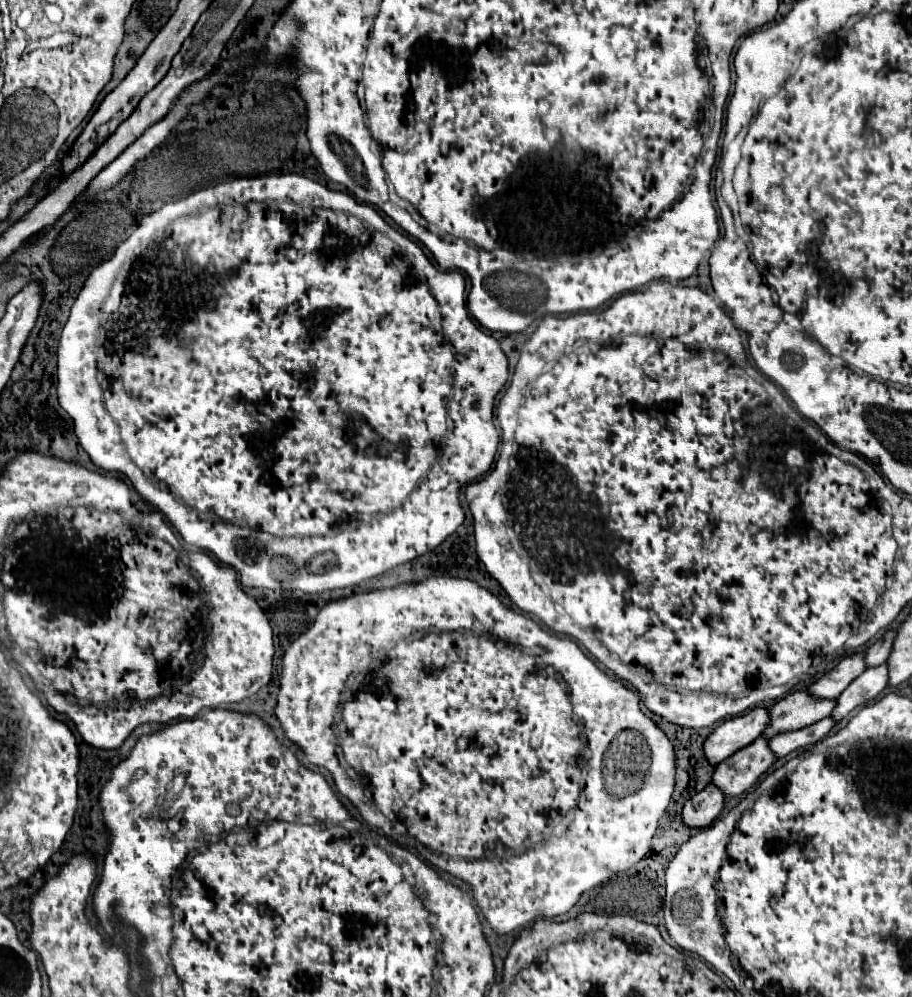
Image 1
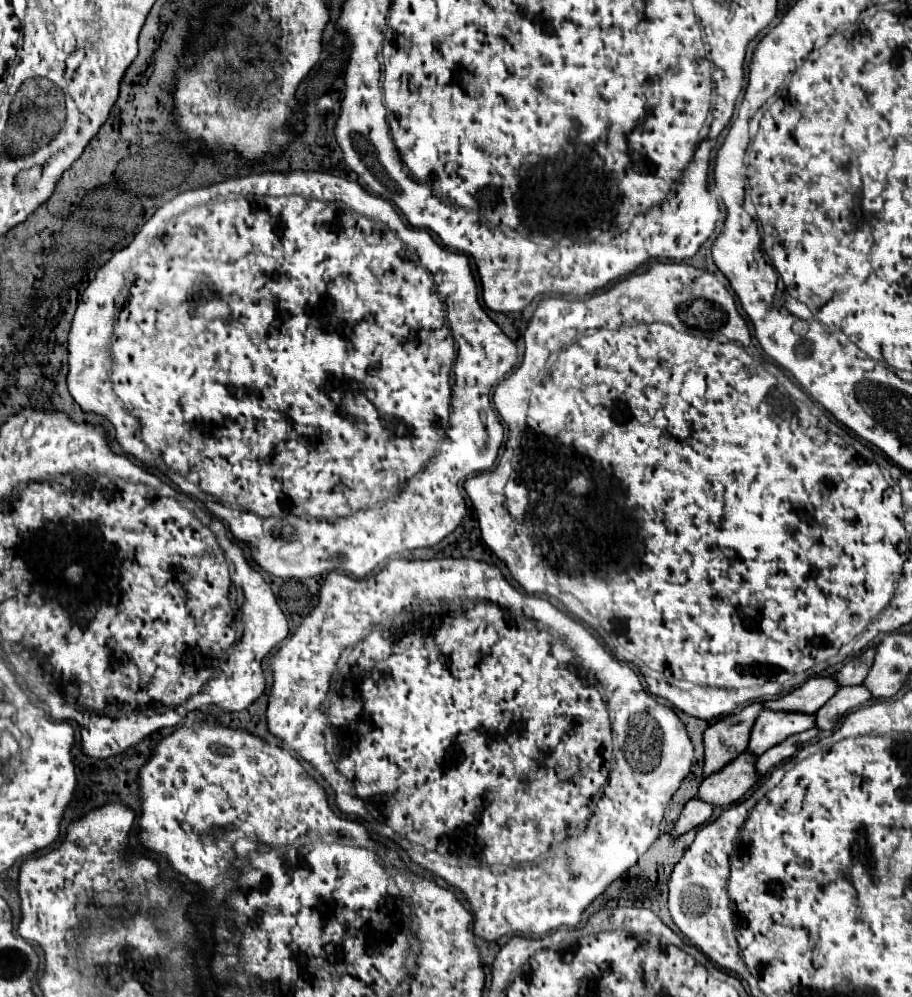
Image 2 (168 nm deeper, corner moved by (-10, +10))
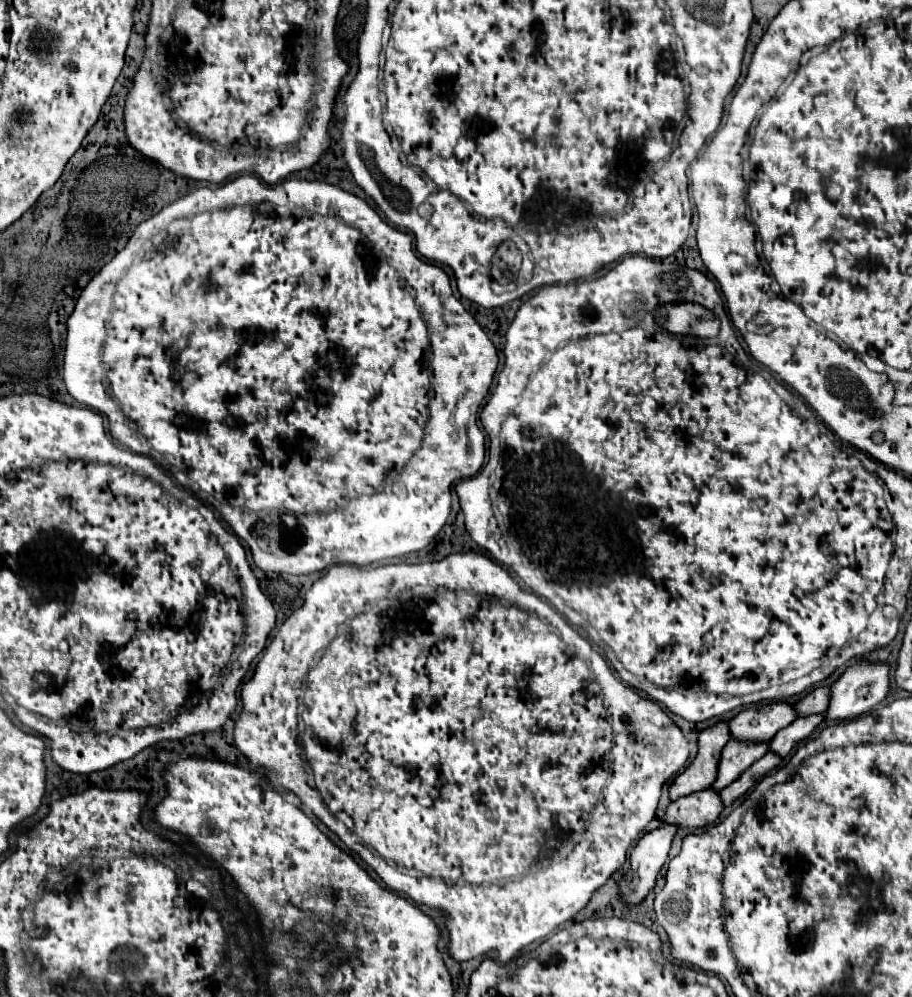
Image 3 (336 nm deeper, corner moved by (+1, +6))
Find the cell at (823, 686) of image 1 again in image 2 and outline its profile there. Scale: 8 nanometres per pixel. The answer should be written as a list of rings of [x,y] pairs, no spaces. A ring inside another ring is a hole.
[[[810,677],[804,685],[798,689],[766,701],[768,707],[778,711],[802,711],[802,713],[816,713],[822,705],[828,703],[828,699],[836,693],[836,677]]]

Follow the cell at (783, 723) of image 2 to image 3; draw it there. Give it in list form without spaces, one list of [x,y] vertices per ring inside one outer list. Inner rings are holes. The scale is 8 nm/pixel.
[[[729,741],[721,751],[713,791],[717,791],[717,793],[723,791],[727,785],[731,785],[745,769],[749,769],[765,753],[767,753],[767,743],[761,743],[761,745],[745,743],[743,745],[739,741]]]

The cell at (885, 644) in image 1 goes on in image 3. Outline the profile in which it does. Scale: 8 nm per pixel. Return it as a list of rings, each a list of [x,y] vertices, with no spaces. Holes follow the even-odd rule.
[[[819,687],[813,689],[807,697],[803,697],[793,709],[797,717],[809,717],[809,715],[823,713],[827,709],[827,703],[829,703],[829,687]]]

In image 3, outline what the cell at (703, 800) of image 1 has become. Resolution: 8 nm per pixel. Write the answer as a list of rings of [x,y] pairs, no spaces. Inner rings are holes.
[[[663,825],[655,831],[645,833],[639,839],[639,843],[633,847],[631,857],[629,857],[629,863],[631,863],[629,875],[635,875],[639,883],[637,883],[635,893],[627,893],[625,883],[619,885],[621,901],[625,905],[639,905],[649,895],[649,891],[655,887],[655,879],[667,859],[675,831],[677,831],[675,825]]]

